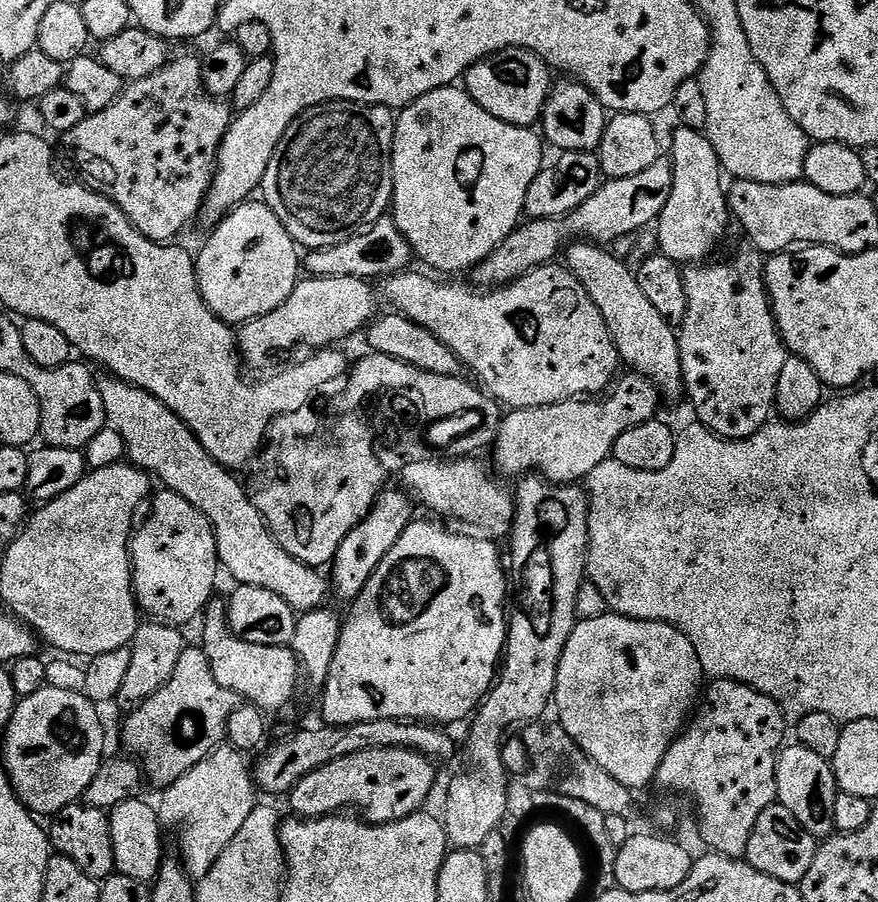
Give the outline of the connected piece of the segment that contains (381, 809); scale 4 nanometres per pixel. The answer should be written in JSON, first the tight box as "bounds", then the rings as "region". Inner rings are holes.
{"bounds":[290,748,436,824],"region":[[[379,748],[378,750],[362,750],[362,754],[346,754],[346,758],[338,758],[338,762],[306,774],[292,787],[290,799],[297,817],[316,820],[319,816],[334,816],[341,810],[355,810],[370,824],[397,824],[402,818],[413,816],[425,807],[428,795],[436,784],[436,768],[431,756],[423,756],[409,748]]]}

